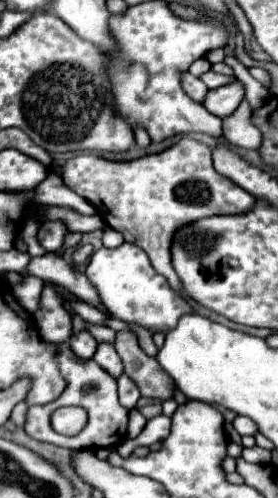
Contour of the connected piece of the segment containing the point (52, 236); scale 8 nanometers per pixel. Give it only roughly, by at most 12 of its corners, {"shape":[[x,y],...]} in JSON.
{"shape":[[60,220],[42,224],[38,240],[48,252],[64,246],[68,228]]}

